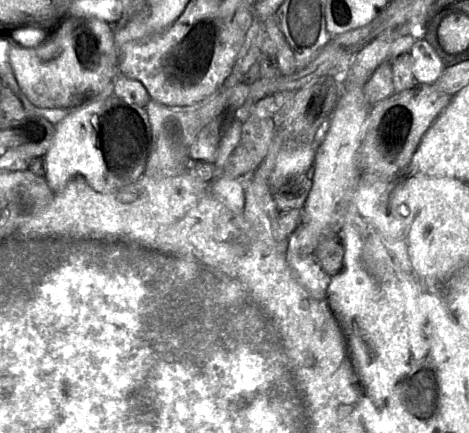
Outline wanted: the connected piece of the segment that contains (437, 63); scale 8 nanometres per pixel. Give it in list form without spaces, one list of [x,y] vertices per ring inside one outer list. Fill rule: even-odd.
[[[420,38],[412,46],[410,54],[416,82],[434,85],[446,68],[437,51],[428,41]]]

